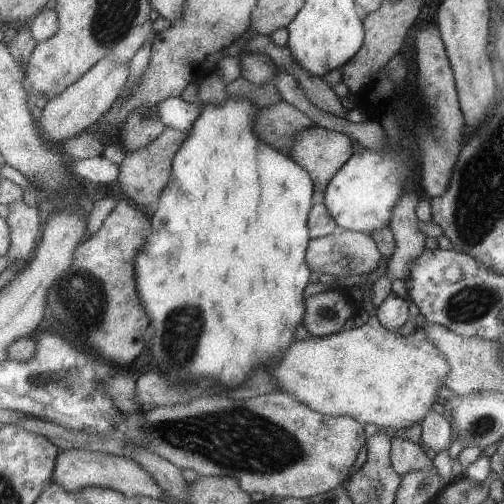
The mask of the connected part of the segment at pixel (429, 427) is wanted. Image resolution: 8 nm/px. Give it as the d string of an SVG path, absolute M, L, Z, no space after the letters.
M430 409L421 420L420 426L420 440L435 454L449 446L452 430L447 415L437 414Z

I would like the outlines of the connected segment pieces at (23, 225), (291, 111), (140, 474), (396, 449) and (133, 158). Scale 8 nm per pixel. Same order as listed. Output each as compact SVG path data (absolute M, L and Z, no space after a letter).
M11 202L8 205L9 213L6 217L12 230L12 245L7 254L9 267L17 267L15 277L25 272L27 264L35 260L35 252L39 248L37 240L41 232L41 218L39 210L35 206L29 206L25 202Z
M281 100L259 110L254 123L256 134L282 152L297 142L297 134L300 137L305 128L315 126L308 115L287 101Z
M65 449L59 453L57 457L57 466L51 478L52 482L59 482L61 486L65 486L65 490L77 492L83 490L87 486L97 486L99 488L109 488L129 494L129 496L143 496L149 498L157 498L161 492L161 486L157 482L151 484L149 474L137 466L135 460L123 458L101 451L90 451L85 449Z
M391 436L390 447L391 466L400 477L409 470L423 470L432 464L432 459L427 458L427 454L424 454L417 442Z
M165 127L165 130L147 146L135 150L126 151L123 161L120 163L121 176L118 178L120 188L125 199L133 204L143 205L156 202L163 192L164 186L172 178L172 160L179 148L187 138L187 131L181 132L173 128Z

